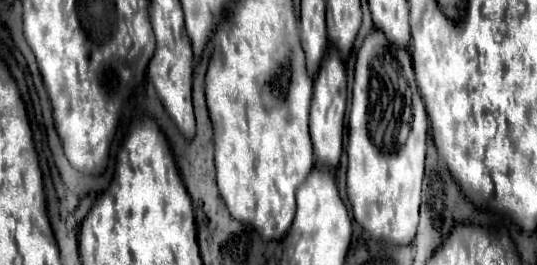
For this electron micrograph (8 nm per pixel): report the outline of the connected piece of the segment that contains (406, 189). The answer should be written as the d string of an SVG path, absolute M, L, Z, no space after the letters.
M373 31L365 39L357 55L357 65L355 65L353 101L351 101L351 113L349 113L347 197L353 209L355 221L375 241L385 241L393 245L409 245L417 233L421 185L425 177L427 131L429 131L429 119L427 119L425 105L421 101L419 89L415 83L415 73L411 67L409 53L395 49L381 31Z

